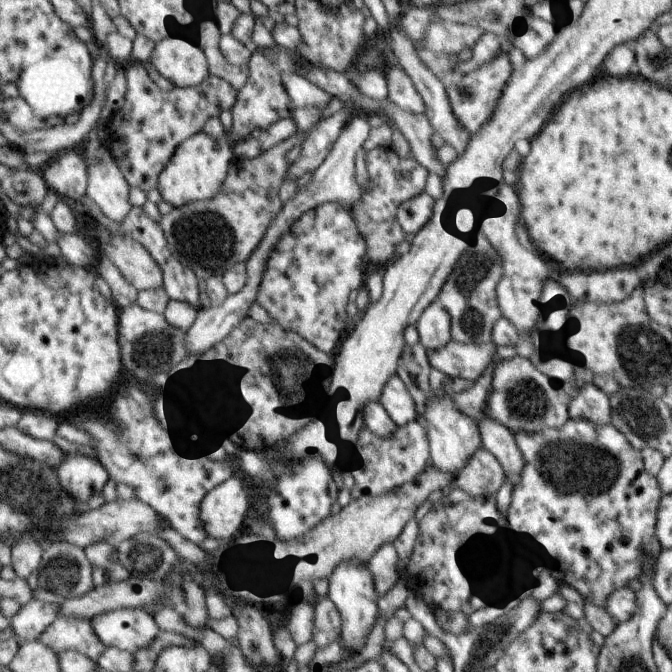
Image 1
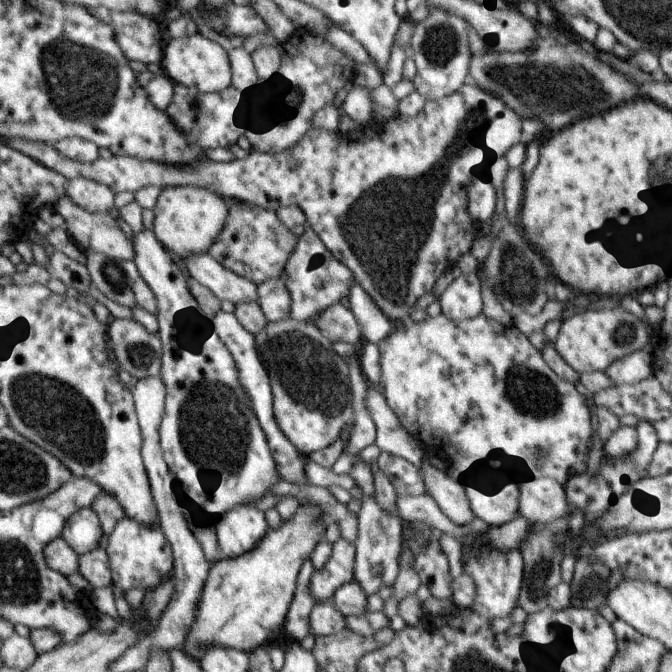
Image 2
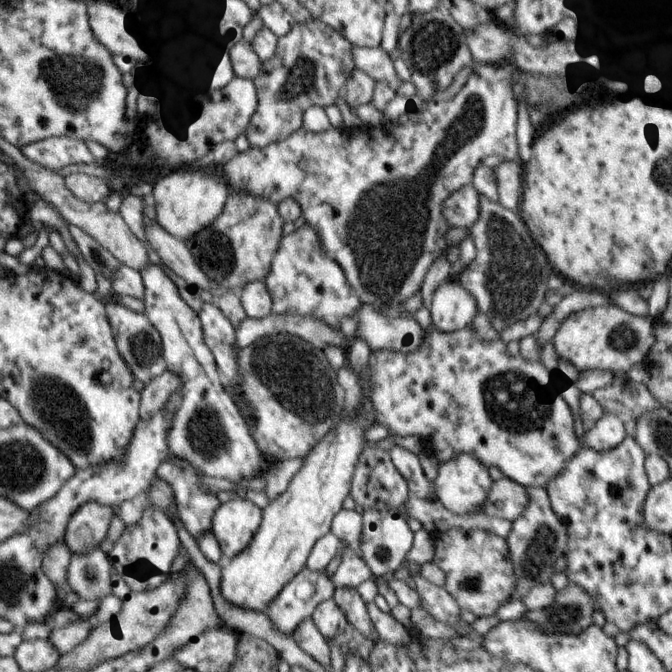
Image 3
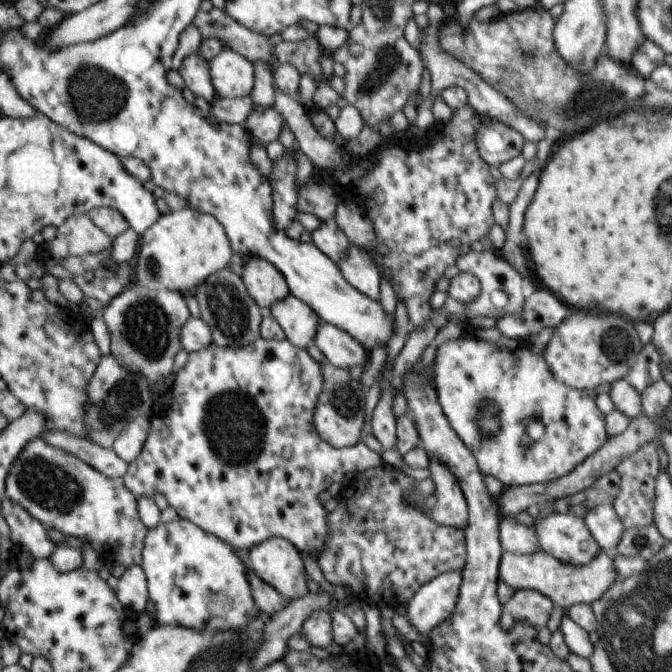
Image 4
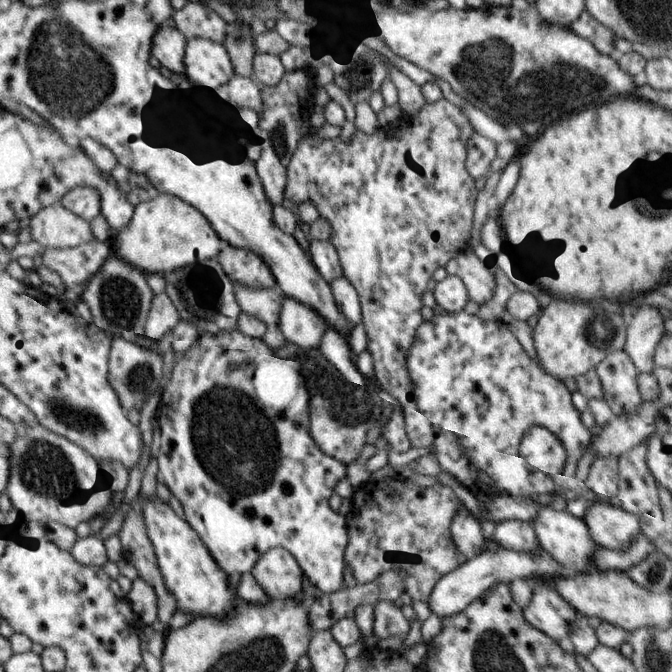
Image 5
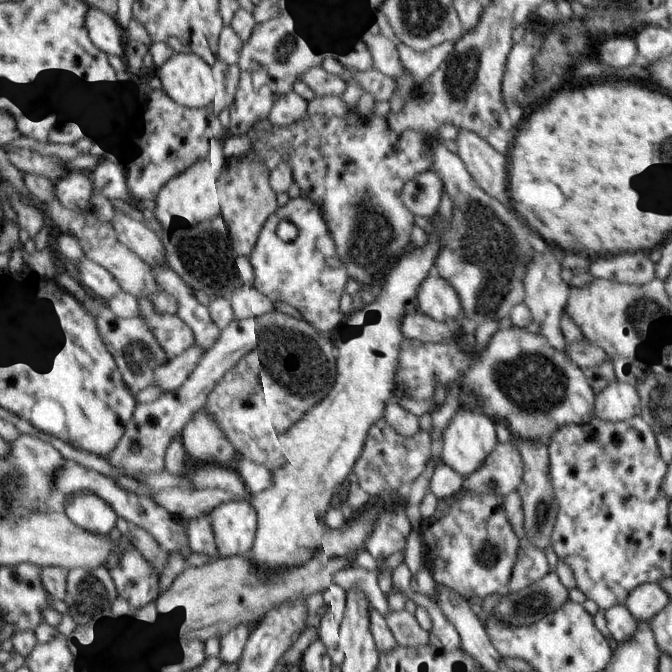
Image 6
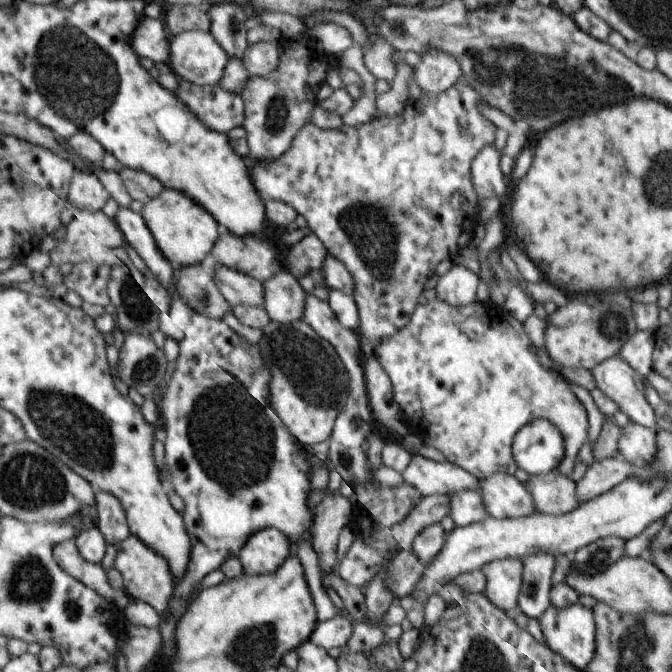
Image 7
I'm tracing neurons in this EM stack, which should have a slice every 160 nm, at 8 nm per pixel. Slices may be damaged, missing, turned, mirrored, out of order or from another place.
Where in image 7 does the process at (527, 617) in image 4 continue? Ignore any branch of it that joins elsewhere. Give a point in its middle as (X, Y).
(503, 578)

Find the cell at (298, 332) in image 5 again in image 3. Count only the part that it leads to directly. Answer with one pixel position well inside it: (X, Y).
(258, 302)

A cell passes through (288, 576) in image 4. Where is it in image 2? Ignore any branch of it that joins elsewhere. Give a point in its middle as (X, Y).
(244, 528)

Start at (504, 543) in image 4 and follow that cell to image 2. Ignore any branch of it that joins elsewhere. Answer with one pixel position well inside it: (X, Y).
(452, 498)

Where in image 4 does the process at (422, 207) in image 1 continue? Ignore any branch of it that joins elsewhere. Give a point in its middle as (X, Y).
(498, 144)

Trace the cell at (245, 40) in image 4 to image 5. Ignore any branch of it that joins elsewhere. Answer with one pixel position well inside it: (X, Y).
(199, 21)

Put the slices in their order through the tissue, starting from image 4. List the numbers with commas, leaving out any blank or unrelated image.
4, 5, 7, 2, 3, 6, 1

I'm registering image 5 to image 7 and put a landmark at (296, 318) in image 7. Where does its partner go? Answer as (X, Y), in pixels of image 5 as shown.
(290, 324)

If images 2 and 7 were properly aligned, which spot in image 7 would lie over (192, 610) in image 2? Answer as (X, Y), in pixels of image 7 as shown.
(201, 618)

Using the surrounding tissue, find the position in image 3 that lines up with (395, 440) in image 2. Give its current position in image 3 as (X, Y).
(384, 446)

